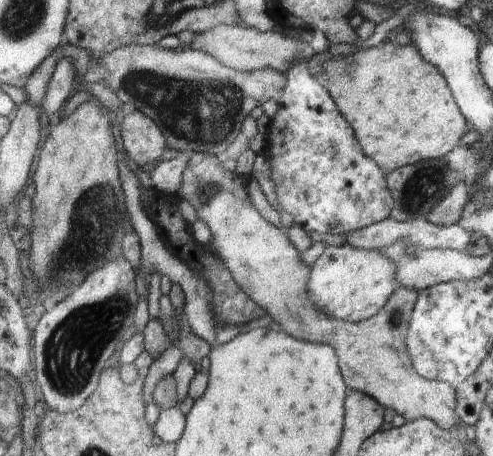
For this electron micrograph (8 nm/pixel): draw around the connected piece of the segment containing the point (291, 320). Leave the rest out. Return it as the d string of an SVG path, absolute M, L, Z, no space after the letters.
M193 153L180 196L196 209L200 220L210 224L214 249L246 295L266 309L280 326L280 331L290 337L333 346L346 385L352 392L369 395L386 409L394 409L406 422L426 418L437 422L443 430L453 432L460 425L456 414L456 389L449 383L422 377L414 369L408 354L407 329L420 293L398 285L380 312L359 322L337 320L320 311L308 291L311 266L300 261L298 251L286 235L262 217L240 179L236 179L232 172L224 173L221 163L221 157L217 155Z

